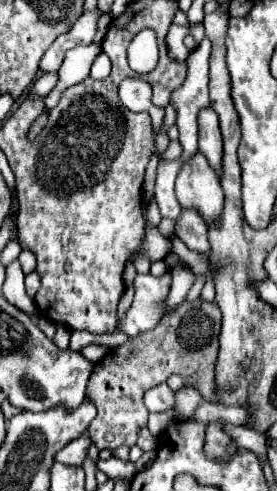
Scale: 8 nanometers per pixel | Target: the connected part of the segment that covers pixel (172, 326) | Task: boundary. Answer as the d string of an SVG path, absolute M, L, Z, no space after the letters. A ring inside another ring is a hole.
M186 300L176 306L174 310L170 310L168 314L164 314L164 318L160 320L160 324L150 330L150 332L142 332L136 338L128 338L126 344L112 348L92 370L92 376L88 380L88 388L86 388L86 396L94 400L96 408L98 408L98 416L92 420L88 432L92 442L104 450L114 450L118 446L134 446L138 440L138 430L142 426L146 426L148 422L148 410L142 402L142 396L146 390L166 382L172 374L180 374L184 376L186 384L200 390L202 396L208 402L216 402L218 398L218 386L216 386L216 378L214 378L214 364L218 358L218 336L220 336L220 322L222 322L222 314L218 304L214 302L204 302L204 300L196 300L194 304L188 304Z

